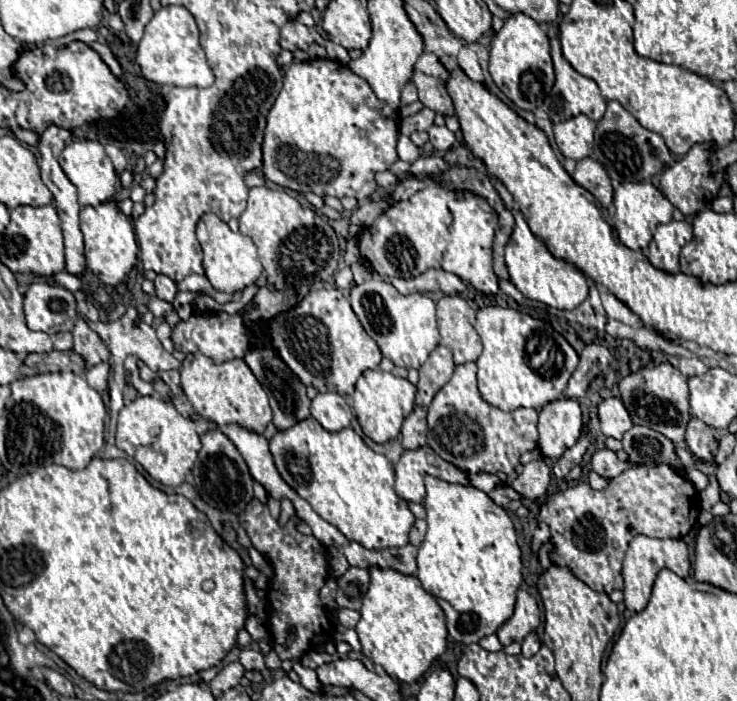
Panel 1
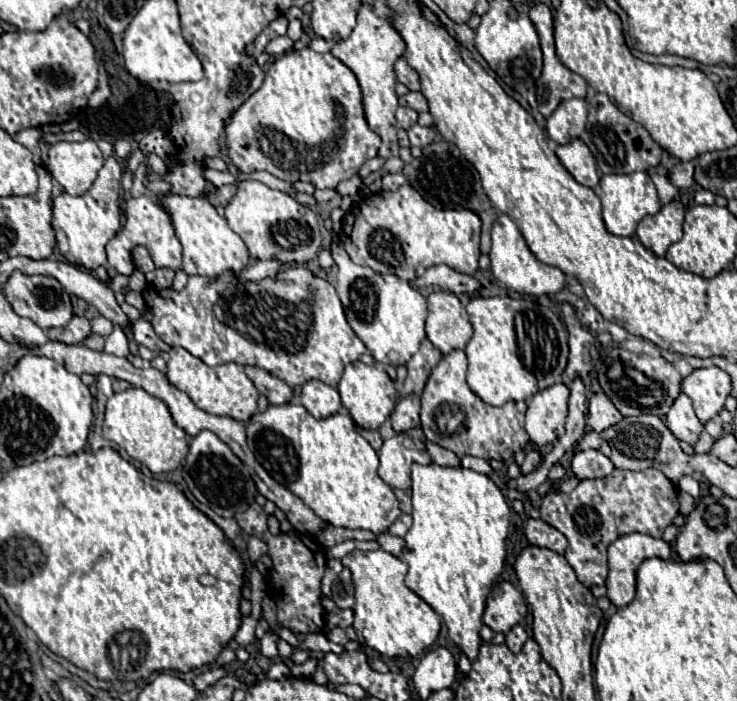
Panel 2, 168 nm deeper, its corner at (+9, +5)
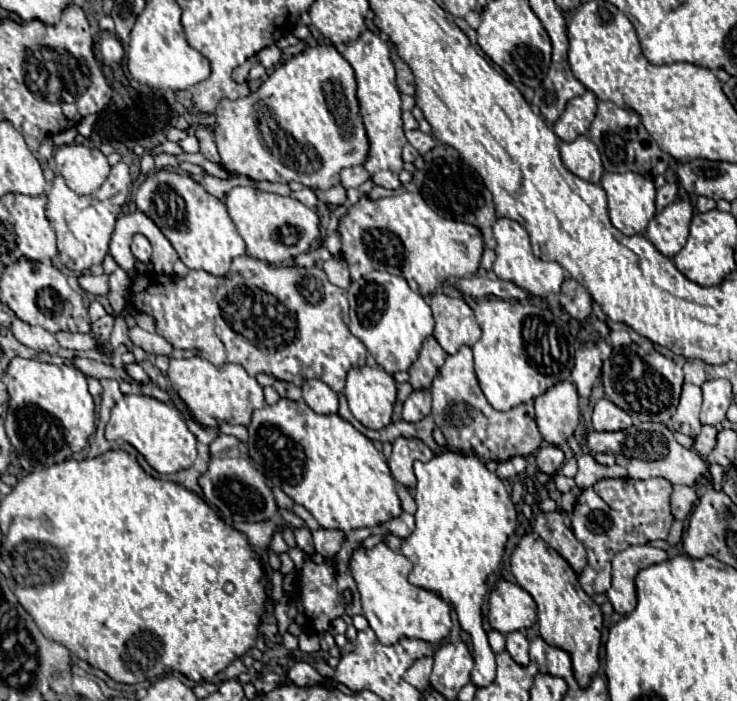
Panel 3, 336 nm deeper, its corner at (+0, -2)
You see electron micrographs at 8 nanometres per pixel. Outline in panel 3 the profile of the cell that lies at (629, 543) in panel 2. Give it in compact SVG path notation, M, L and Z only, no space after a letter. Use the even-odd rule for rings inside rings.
M634 545L614 555L612 587L606 591L606 595L616 613L628 615L636 607L634 577L638 575L638 571L654 563L662 563L666 559L666 551L656 549L652 545Z

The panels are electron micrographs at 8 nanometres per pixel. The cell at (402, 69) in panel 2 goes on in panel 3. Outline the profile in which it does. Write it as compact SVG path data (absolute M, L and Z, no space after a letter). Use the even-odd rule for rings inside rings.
M392 55L392 63L394 63L394 69L396 69L396 87L400 93L406 93L406 95L414 95L414 75L410 71L410 67L398 57L398 55Z

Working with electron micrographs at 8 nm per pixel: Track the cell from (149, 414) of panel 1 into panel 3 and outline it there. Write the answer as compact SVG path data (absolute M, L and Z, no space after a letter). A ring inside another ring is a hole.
M124 395L112 409L110 413L110 421L106 425L106 439L114 441L114 439L124 439L130 445L134 445L144 459L148 461L148 465L152 469L156 469L158 473L170 475L170 473L178 473L182 469L188 469L194 465L198 453L196 453L196 437L190 433L186 421L182 419L182 415L168 403L162 403L154 397L146 397L146 395Z

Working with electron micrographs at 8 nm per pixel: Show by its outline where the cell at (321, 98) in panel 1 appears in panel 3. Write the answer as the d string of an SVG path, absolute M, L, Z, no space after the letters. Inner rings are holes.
M324 43L324 45L316 45L316 47L308 47L306 51L294 55L292 59L284 61L282 65L278 65L274 69L274 73L256 89L252 91L248 97L230 101L230 99L222 99L216 105L216 127L214 127L214 139L216 145L220 147L220 165L228 171L228 173L236 173L236 175L244 175L252 181L272 181L272 183L290 183L290 181L298 181L304 187L310 189L330 189L334 185L340 183L340 171L344 167L354 167L354 165L362 165L366 161L368 155L368 139L366 139L366 131L362 127L362 117L358 115L358 99L354 99L354 69L350 67L350 63L336 51L336 47L332 43Z

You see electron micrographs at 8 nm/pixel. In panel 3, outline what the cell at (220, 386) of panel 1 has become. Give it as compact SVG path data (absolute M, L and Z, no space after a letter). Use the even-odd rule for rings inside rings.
M202 357L170 359L170 367L168 367L166 375L172 381L174 391L180 395L180 399L188 405L192 415L204 427L212 427L212 419L216 419L218 423L248 425L252 411L260 409L264 405L262 387L258 385L258 381L254 377L250 377L244 371L242 365L226 363L226 365L216 367Z

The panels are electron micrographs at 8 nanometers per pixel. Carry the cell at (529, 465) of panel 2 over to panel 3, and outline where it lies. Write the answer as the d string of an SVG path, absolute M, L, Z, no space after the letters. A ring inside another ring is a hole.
M544 445L536 453L536 465L548 475L554 475L562 467L562 463L564 463L564 453L556 445Z

